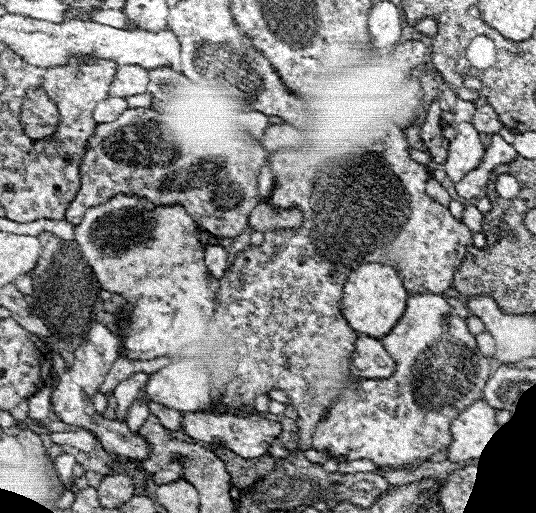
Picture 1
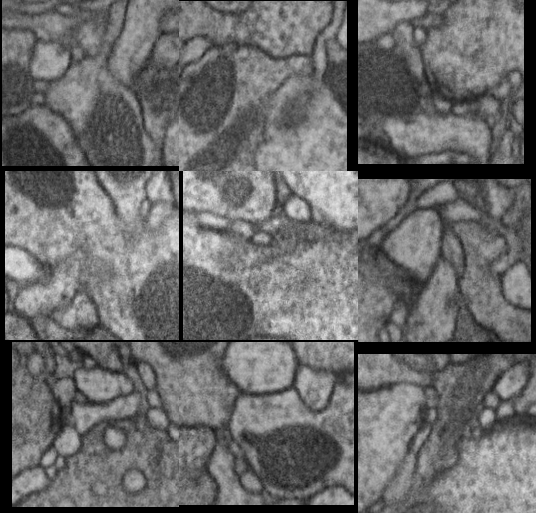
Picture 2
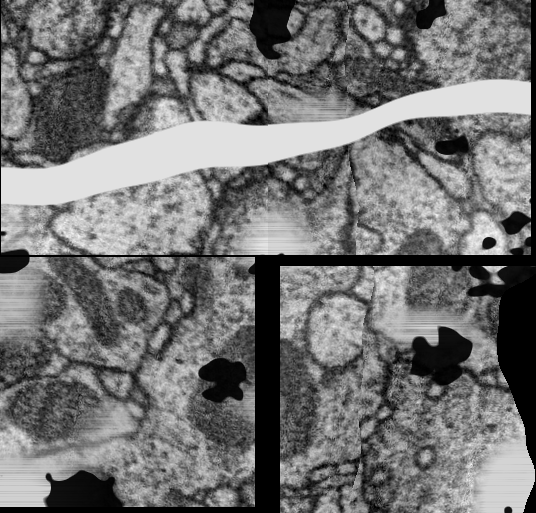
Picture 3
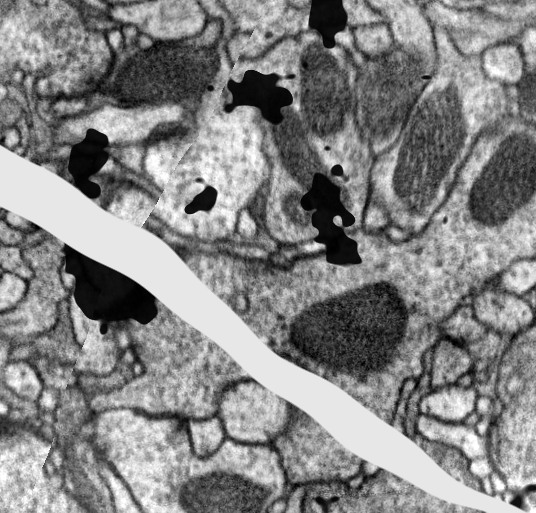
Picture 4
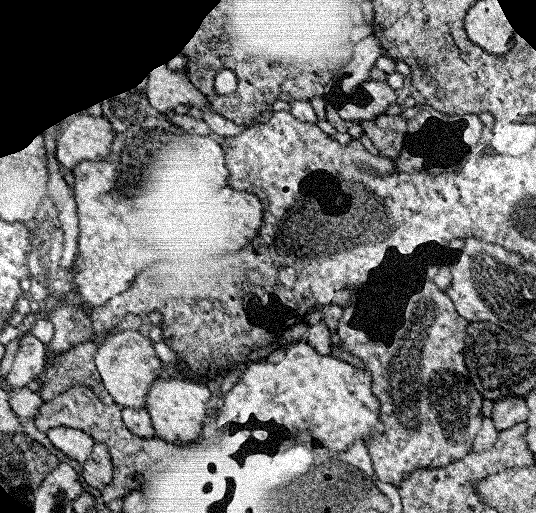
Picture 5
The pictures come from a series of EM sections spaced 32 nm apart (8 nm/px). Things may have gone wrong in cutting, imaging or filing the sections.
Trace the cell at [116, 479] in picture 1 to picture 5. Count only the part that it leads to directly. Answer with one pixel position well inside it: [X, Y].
[85, 502]

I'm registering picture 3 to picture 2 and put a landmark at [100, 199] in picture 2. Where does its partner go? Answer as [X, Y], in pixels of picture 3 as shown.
[114, 448]

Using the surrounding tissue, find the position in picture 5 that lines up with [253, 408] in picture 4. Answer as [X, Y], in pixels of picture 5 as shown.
[232, 221]

